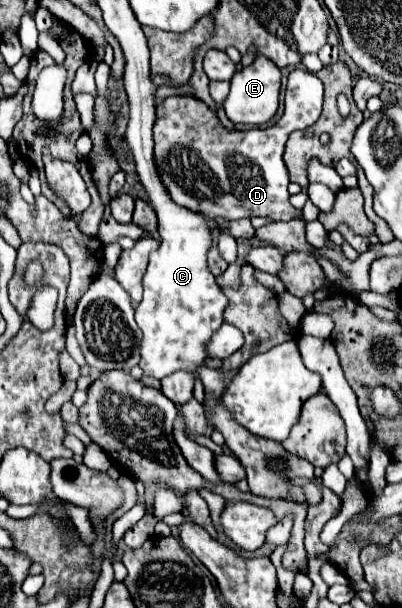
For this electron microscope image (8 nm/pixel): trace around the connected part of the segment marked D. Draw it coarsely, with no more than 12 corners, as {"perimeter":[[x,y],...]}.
{"perimeter":[[294,69],[284,117],[228,133],[200,101],[156,107],[170,197],[210,219],[290,221],[284,143],[322,111]]}

